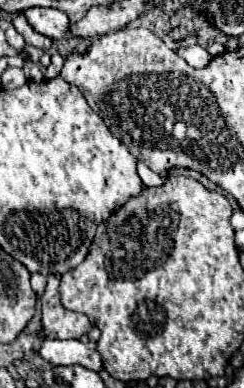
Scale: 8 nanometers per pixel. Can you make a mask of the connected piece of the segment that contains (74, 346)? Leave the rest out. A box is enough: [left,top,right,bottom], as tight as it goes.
[38,339,102,371]

